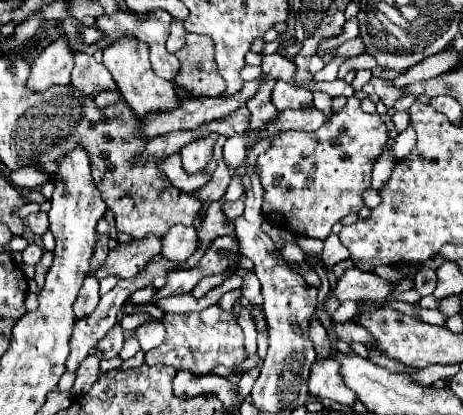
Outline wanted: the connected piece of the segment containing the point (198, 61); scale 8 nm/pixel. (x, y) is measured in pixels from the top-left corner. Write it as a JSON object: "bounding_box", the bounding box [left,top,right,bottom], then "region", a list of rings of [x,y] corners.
{"bounding_box":[174,34,226,96],"region":[[[190,34],[190,48],[176,52],[180,60],[180,72],[174,82],[192,96],[222,96],[226,82],[218,76],[218,64],[214,60],[214,44],[210,38]]]}

